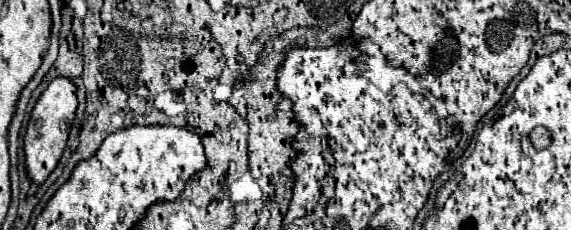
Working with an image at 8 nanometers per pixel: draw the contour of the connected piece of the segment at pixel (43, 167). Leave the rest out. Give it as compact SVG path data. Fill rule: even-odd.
M59 76L59 78L51 80L51 84L47 86L47 90L37 100L37 104L35 104L33 112L31 112L27 134L25 134L27 172L29 172L29 178L35 184L45 182L47 176L59 164L59 158L61 158L61 154L65 150L65 144L67 144L67 136L69 136L71 124L75 120L77 104L79 104L77 102L77 86L67 76Z

